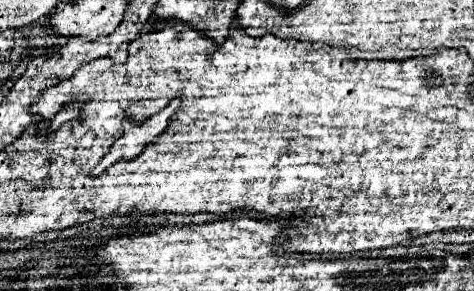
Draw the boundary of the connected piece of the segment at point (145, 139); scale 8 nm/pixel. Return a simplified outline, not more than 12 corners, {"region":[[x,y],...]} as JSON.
{"region":[[178,100],[146,124],[124,120],[124,136],[91,171],[99,176],[114,162],[136,158],[166,130]]}

